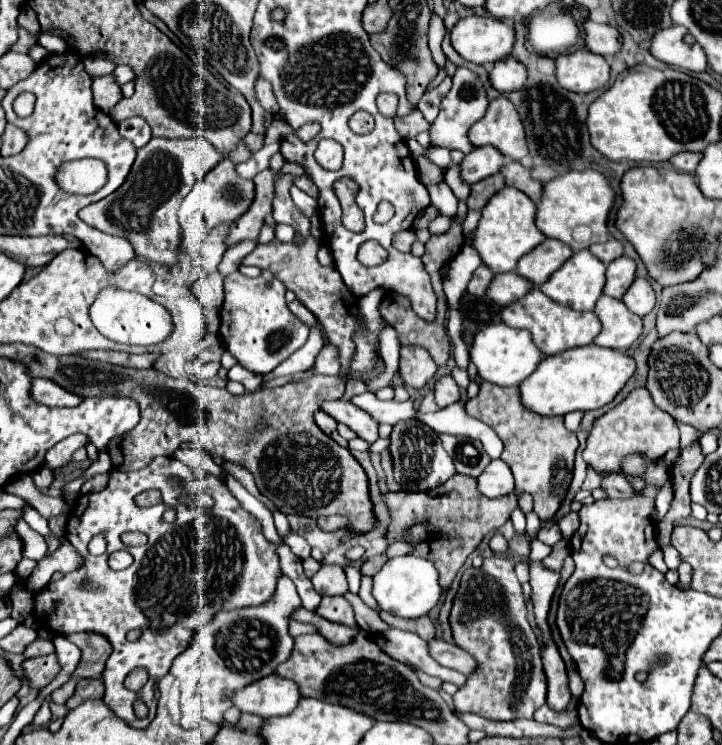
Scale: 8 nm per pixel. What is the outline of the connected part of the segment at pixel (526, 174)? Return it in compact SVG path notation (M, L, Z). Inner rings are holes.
M509 160L509 162L503 166L503 176L505 176L505 180L507 180L507 186L513 186L513 188L525 192L535 204L541 200L543 184L531 176L531 170L529 170L529 168L521 166L521 164L515 162L515 160Z

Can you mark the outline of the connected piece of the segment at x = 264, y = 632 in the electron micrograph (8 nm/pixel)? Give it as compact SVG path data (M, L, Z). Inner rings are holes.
M283 576L277 582L275 594L265 604L221 610L209 624L203 624L195 632L189 648L173 660L169 670L169 674L173 674L181 684L183 728L195 728L195 724L199 724L203 718L223 724L225 710L233 706L227 692L233 688L245 688L255 680L271 676L277 666L291 656L293 638L289 634L289 622L297 608L301 608L301 598L295 584ZM227 662L233 662L233 670Z

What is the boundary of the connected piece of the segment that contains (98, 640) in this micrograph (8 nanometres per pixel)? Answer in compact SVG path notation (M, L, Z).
M77 632L77 634L69 634L67 638L73 644L77 644L83 652L79 668L75 670L75 676L79 676L79 678L101 678L105 662L113 650L111 642L97 632Z

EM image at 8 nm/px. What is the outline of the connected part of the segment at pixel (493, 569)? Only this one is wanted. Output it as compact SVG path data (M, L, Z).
M485 558L481 568L469 568L463 578L459 592L453 602L453 610L449 616L455 644L467 652L471 652L479 664L477 672L473 672L465 686L457 690L453 696L457 712L479 714L489 720L517 720L517 718L533 718L533 712L545 704L547 696L547 678L541 664L539 642L527 620L527 602L521 590L521 584L515 576L515 558Z

